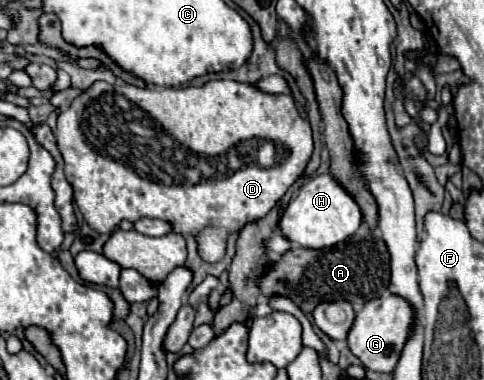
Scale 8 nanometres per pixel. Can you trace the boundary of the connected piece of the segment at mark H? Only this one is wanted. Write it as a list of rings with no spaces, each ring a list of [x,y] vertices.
[[[322,173],[310,177],[300,187],[298,195],[290,201],[280,219],[280,233],[288,237],[292,243],[298,243],[302,247],[324,249],[356,233],[360,225],[362,225],[362,211],[356,199],[330,173]]]

